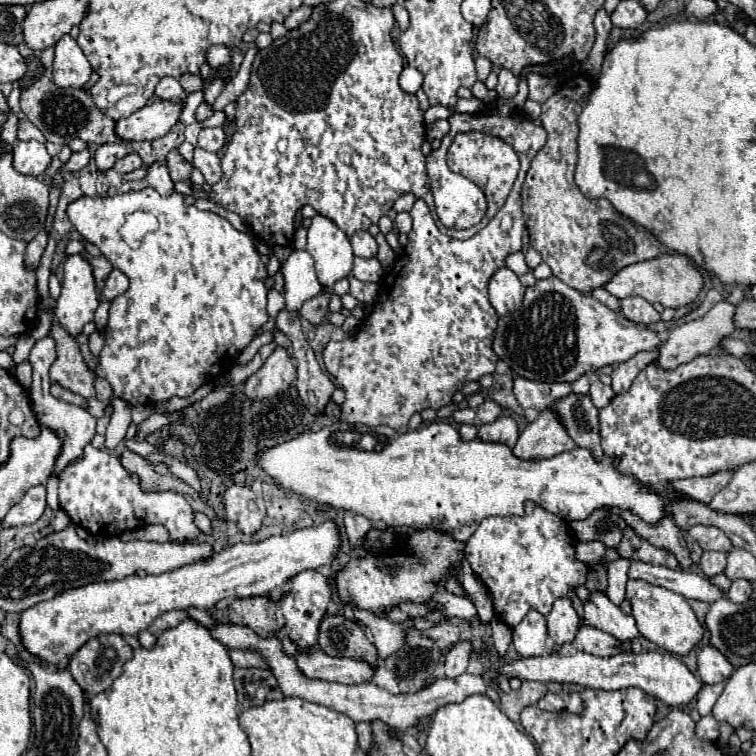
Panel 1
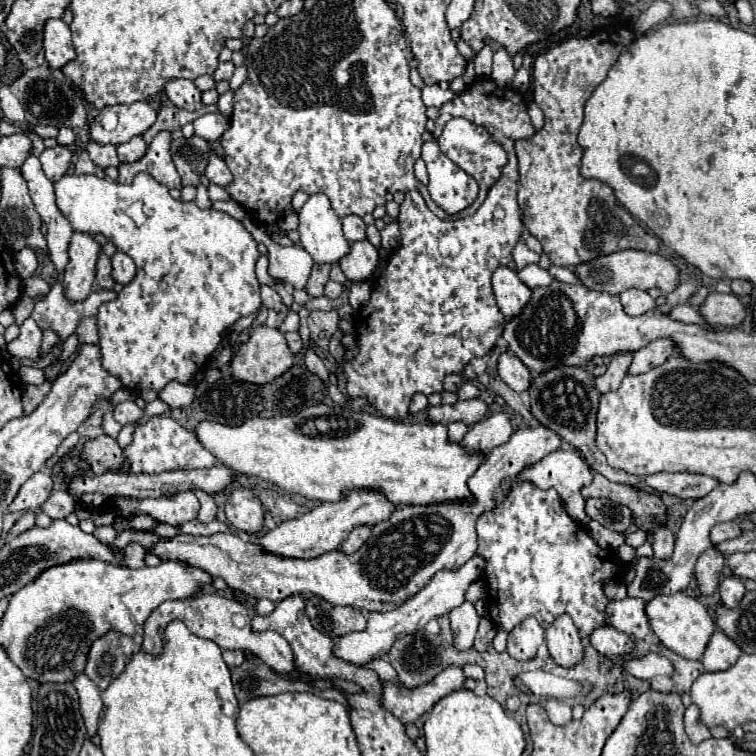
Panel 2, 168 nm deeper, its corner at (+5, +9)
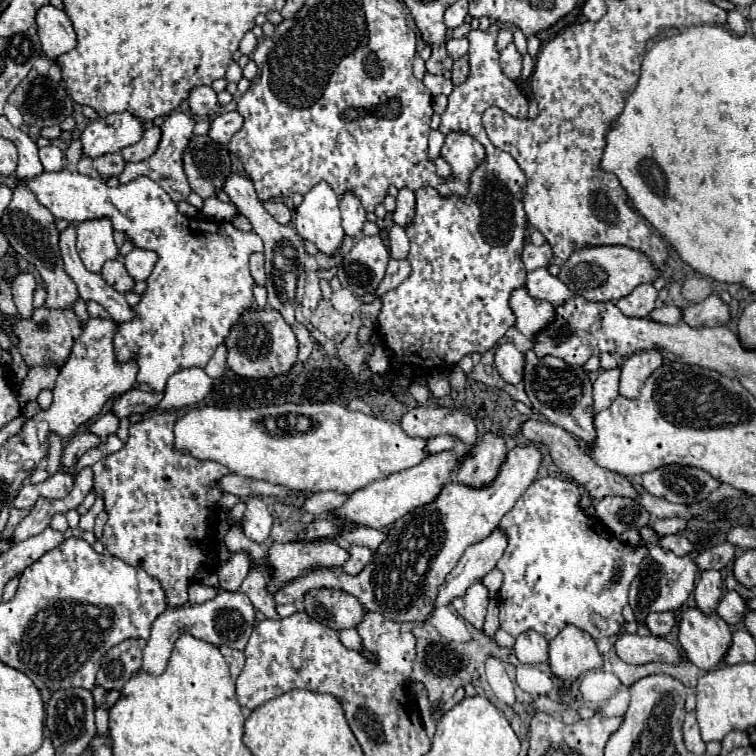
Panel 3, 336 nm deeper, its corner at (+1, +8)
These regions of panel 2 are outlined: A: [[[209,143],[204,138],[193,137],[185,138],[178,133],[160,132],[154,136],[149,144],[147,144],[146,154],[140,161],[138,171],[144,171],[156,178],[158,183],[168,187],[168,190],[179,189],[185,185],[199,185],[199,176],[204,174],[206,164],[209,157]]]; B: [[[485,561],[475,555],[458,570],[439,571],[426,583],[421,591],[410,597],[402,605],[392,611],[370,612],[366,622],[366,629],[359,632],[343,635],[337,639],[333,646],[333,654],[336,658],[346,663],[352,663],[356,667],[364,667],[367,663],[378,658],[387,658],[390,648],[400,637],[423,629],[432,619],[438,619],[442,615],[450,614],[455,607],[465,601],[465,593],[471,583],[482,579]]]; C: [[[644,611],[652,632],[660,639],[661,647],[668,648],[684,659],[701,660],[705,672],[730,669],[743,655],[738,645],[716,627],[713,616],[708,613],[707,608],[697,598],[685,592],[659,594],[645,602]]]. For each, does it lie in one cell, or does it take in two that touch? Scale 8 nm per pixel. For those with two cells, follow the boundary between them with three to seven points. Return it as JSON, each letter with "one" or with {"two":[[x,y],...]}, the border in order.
{"A":{"two":[[172,133],[169,153],[182,186]]},"B":"one","C":{"two":[[717,628],[705,644],[701,659]]}}

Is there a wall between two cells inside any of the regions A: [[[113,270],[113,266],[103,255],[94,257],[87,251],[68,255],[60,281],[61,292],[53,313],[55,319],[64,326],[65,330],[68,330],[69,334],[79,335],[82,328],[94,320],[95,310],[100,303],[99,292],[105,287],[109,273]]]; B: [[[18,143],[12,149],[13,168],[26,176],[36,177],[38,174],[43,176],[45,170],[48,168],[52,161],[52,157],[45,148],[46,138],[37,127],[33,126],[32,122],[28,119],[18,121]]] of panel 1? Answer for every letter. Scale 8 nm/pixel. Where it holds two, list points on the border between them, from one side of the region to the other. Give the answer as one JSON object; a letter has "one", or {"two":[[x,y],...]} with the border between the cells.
{"A":{"two":[[80,253],[88,260],[95,287],[99,291]]},"B":{"two":[[18,141],[36,139],[44,143]]}}

